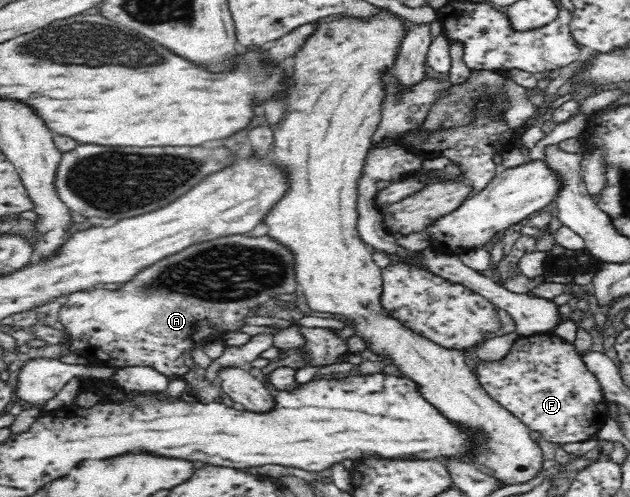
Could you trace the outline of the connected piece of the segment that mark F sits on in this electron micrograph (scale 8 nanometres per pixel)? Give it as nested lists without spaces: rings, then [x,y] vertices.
[[[538,334],[524,338],[519,336],[512,352],[502,362],[476,362],[475,374],[482,388],[507,411],[517,416],[534,436],[560,445],[584,442],[600,432],[608,420],[608,400],[604,398],[601,384],[586,366],[582,356],[570,344],[555,334]]]

